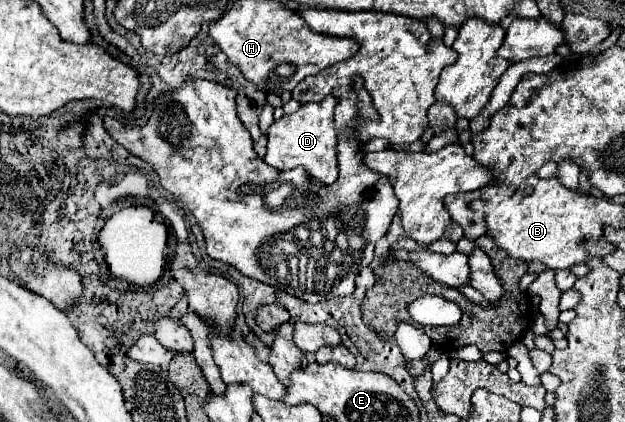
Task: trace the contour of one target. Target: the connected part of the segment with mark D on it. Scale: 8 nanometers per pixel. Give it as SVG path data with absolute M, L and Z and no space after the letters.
M326 96L322 102L308 102L298 108L298 112L290 116L282 116L272 122L268 130L268 152L264 162L274 166L276 170L292 170L296 166L304 166L310 178L328 186L336 182L336 130L332 122L332 112L338 100L334 96Z

